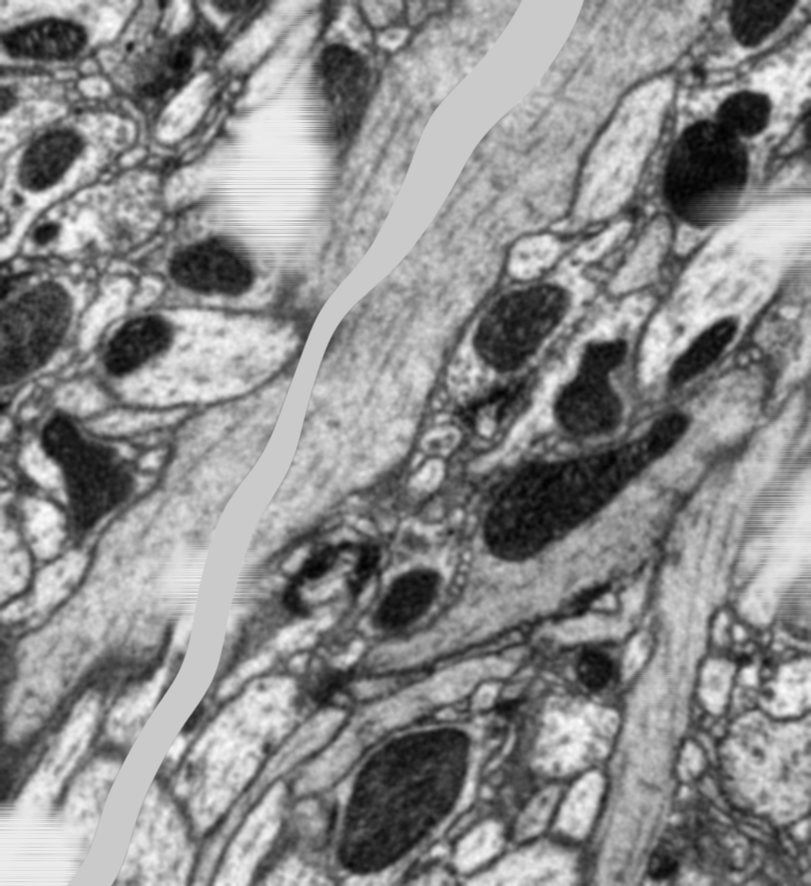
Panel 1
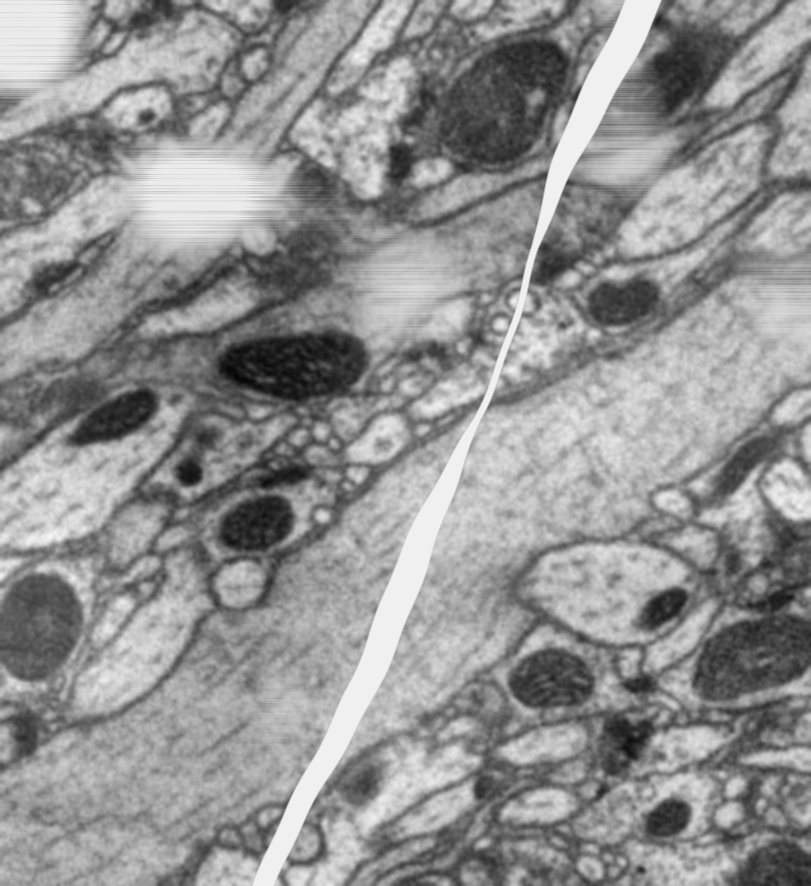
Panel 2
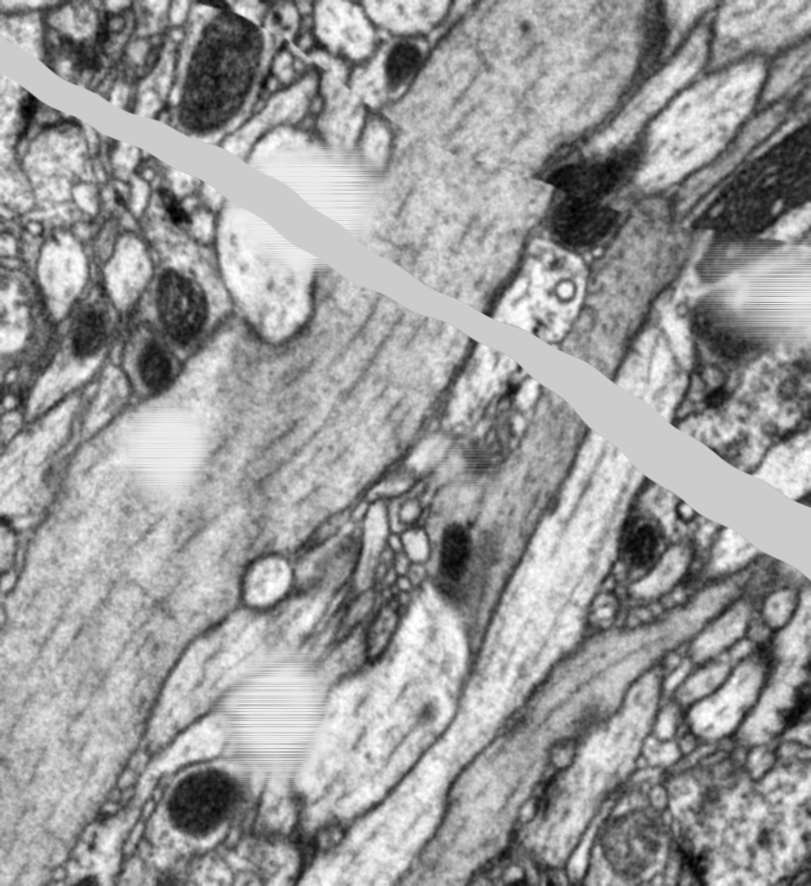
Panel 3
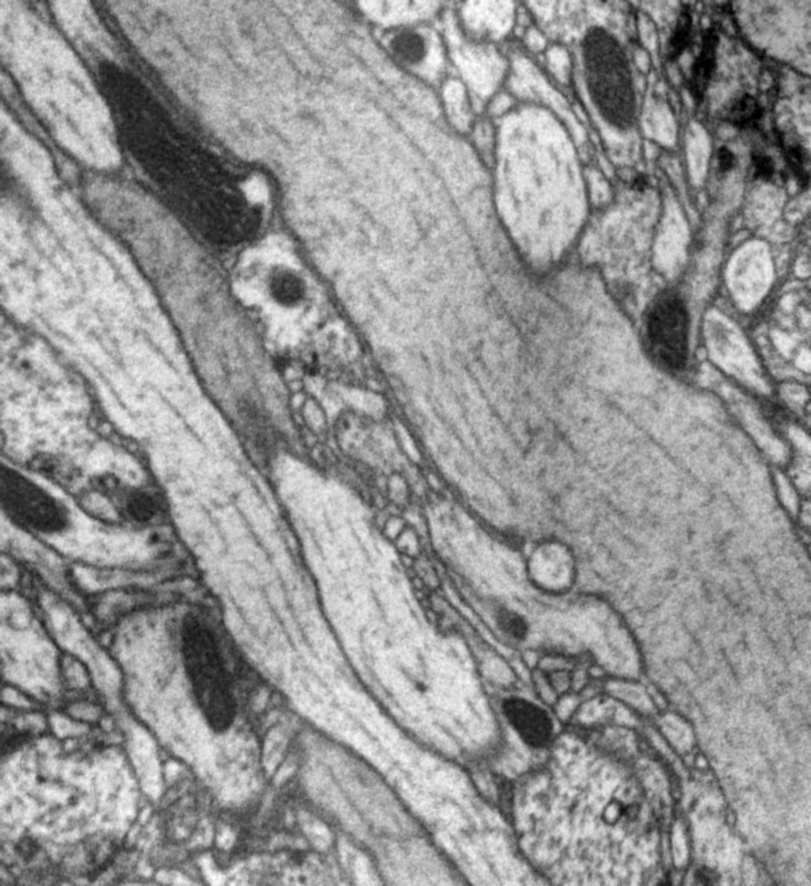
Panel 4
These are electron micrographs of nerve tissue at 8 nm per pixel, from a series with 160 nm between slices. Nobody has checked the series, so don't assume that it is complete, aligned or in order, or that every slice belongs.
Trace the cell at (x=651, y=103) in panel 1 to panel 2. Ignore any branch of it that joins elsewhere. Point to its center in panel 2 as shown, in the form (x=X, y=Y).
(x=155, y=635)

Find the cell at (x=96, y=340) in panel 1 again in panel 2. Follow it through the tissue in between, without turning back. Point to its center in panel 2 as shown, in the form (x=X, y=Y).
(x=667, y=650)

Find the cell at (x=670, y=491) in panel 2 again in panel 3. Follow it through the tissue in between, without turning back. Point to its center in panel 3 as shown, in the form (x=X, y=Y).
(x=375, y=141)

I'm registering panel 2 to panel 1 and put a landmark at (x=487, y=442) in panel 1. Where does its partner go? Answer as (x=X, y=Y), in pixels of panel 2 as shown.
(x=322, y=427)

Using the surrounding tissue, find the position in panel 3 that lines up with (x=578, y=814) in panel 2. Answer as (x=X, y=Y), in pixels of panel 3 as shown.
(x=54, y=257)

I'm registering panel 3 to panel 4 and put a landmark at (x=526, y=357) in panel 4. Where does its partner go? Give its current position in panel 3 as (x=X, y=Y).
(x=282, y=383)

